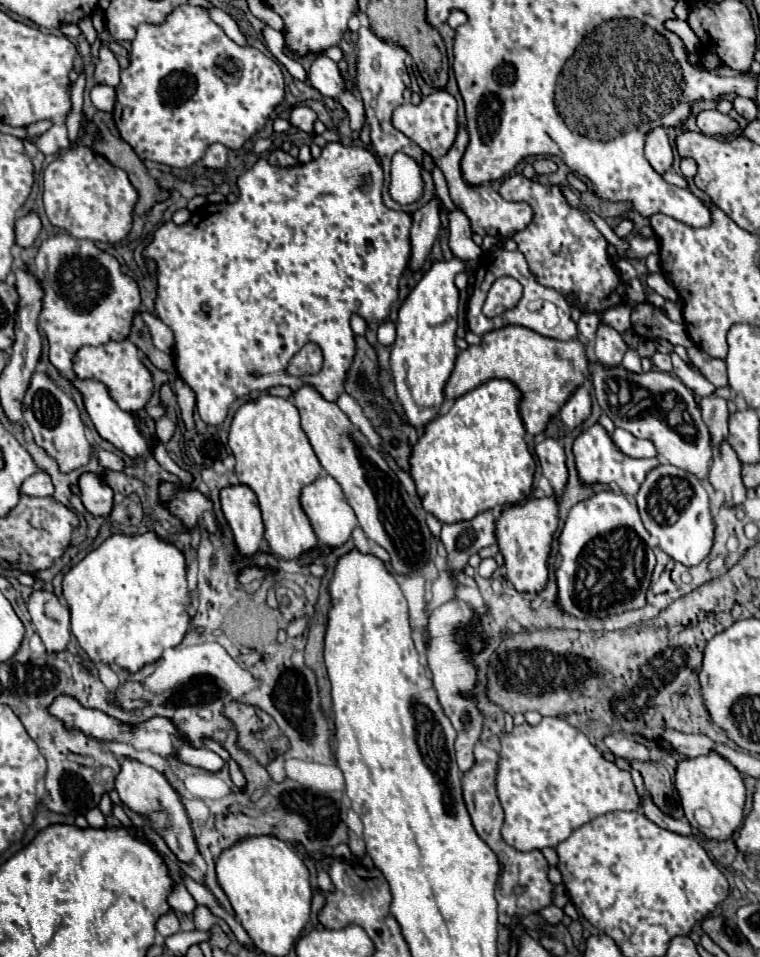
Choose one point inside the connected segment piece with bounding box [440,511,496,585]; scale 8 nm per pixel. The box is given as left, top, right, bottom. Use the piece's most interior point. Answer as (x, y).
(461, 540)

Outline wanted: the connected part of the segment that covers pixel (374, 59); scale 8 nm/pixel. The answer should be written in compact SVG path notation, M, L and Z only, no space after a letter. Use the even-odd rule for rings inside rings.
M360 27L356 33L356 87L360 91L360 99L364 103L364 111L366 111L366 123L370 125L370 137L372 137L372 145L374 151L378 153L378 157L382 159L382 167L384 167L384 197L386 197L386 205L392 209L404 209L408 213L414 213L414 209L418 207L398 207L394 201L388 199L388 185L390 185L390 159L396 151L402 151L410 157L414 157L418 163L422 163L422 149L412 143L404 133L400 133L398 129L392 127L392 111L404 103L404 89L410 87L410 77L406 71L406 57L408 51L396 43L388 43L384 39L380 39L378 35L374 35L372 29L368 27Z

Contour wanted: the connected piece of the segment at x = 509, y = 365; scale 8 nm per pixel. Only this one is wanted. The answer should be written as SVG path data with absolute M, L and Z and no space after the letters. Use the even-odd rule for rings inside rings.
M506 325L502 329L490 331L482 337L482 345L470 345L458 353L456 367L446 383L446 401L454 401L464 393L488 383L492 379L506 379L514 383L520 393L520 417L530 435L542 433L546 429L548 417L556 415L572 391L582 385L584 373L588 371L588 359L584 345L578 339L556 341L538 335L532 329L520 325Z

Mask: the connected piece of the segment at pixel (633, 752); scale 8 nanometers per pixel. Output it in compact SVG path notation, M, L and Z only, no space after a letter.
M608 735L604 737L604 745L606 749L616 755L616 757L622 757L626 761L634 761L634 759L640 759L640 761L646 761L650 759L648 757L648 749L628 737L622 737L622 735Z

